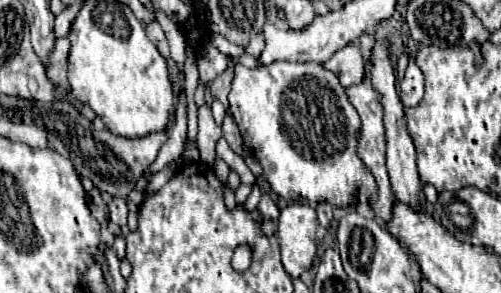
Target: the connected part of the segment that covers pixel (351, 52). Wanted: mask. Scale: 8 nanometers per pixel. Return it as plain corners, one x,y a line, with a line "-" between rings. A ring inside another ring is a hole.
348,44
340,48
330,60
324,62
324,68
330,68
344,88
360,84
364,80
364,58
360,48

